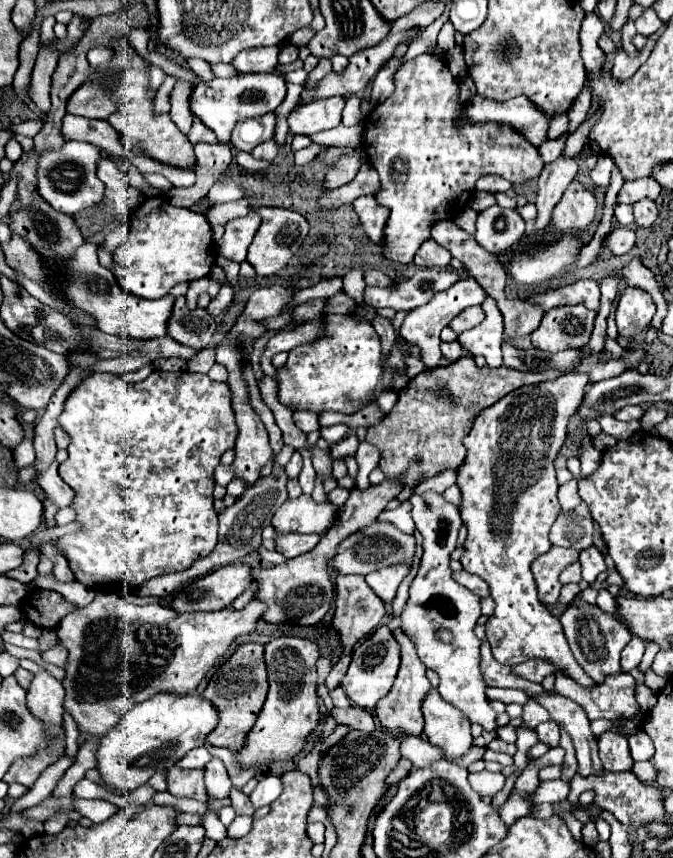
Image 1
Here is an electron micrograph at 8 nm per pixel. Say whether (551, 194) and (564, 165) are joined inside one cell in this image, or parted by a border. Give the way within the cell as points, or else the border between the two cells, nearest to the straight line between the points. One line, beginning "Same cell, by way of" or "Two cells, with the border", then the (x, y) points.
Same cell, by way of (553, 180)

